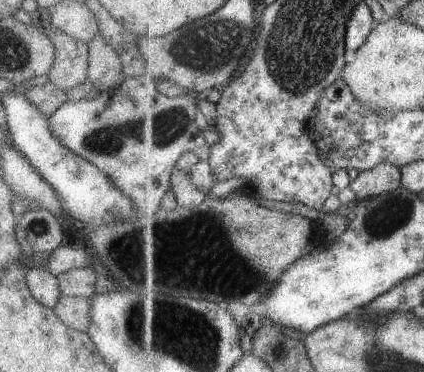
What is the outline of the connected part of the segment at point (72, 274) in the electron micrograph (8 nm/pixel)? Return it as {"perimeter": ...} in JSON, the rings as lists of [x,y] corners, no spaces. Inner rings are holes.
{"perimeter":[[[92,266],[72,268],[55,275],[62,296],[91,298],[95,294],[97,274]]]}

